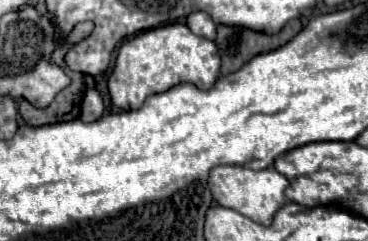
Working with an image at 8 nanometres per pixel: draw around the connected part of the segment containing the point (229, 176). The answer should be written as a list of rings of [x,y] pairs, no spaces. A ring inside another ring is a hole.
[[[223,165],[215,167],[209,175],[209,189],[213,193],[213,199],[227,209],[233,209],[251,221],[259,225],[271,225],[275,213],[285,207],[285,189],[289,187],[289,179],[275,171],[273,167],[253,171],[247,167],[237,167],[237,165]]]

